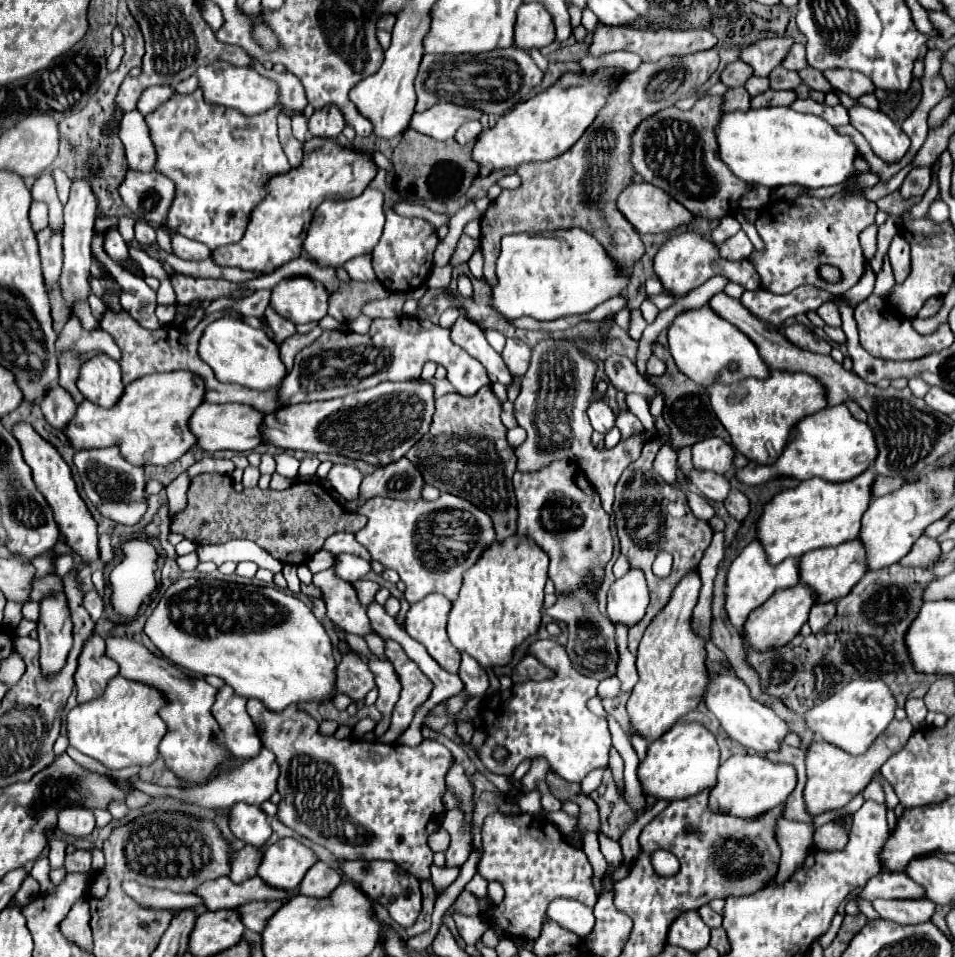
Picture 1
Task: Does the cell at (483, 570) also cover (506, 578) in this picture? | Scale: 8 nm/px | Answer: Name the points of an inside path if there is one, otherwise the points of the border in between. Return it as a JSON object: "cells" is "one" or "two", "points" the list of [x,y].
{"cells":"one","points":[[486,566]]}

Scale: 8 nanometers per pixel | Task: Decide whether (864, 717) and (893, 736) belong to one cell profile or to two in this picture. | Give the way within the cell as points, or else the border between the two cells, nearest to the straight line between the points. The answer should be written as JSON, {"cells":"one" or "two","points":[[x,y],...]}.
{"cells":"two","points":[[820,738],[852,755],[863,755],[895,719]]}

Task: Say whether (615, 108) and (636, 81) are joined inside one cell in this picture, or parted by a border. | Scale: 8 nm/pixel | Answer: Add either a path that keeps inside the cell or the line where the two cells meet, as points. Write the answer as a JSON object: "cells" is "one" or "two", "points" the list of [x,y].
{"cells":"one","points":[[635,102]]}

